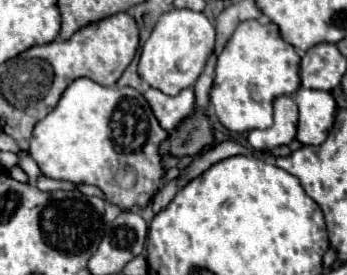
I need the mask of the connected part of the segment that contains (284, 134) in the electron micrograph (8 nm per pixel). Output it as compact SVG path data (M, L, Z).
M281 95L273 101L273 125L269 129L253 129L247 139L251 139L253 149L273 149L279 145L289 145L297 131L297 105L291 95Z

